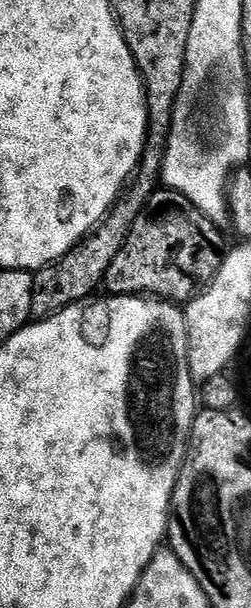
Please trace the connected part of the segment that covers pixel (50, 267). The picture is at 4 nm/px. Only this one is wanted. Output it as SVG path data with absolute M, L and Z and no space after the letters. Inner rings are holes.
M155 146L148 147L143 154L143 163L137 173L137 179L127 195L120 199L119 203L111 209L110 216L105 223L96 228L82 244L71 249L66 256L63 256L54 264L44 264L42 268L34 273L35 285L33 286L33 302L31 311L36 317L46 318L59 311L60 308L68 308L86 297L90 288L95 288L104 283L104 276L110 268L110 264L121 250L123 243L130 233L134 220L139 217L141 208L138 202L150 200L151 193L156 191L157 181L161 176L161 165L163 162L162 151ZM156 180L156 184L155 184ZM135 199L135 200L134 200Z

